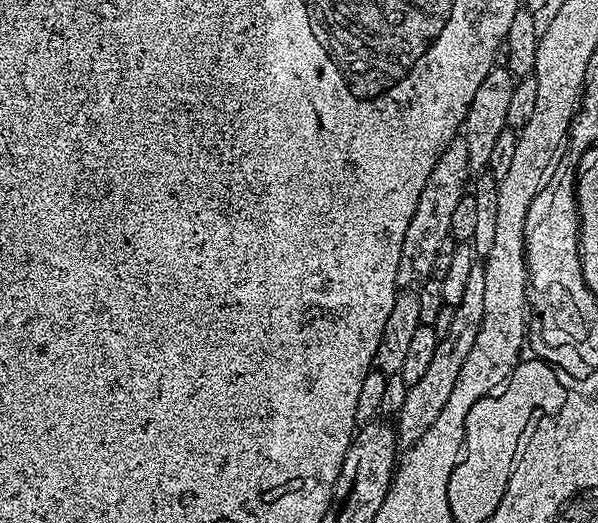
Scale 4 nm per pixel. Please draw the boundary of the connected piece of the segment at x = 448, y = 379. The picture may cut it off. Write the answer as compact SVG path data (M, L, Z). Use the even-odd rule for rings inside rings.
M474 262L467 283L464 285L463 298L449 312L451 313L449 325L446 326L445 332L443 328L440 333L435 346L435 354L431 358L430 364L427 365L423 378L419 378L419 382L409 385L407 398L401 409L395 414L397 443L402 449L412 448L415 442L419 442L419 438L423 438L423 434L435 422L435 418L439 418L439 413L443 410L443 405L447 402L451 390L455 390L459 369L463 367L463 362L467 362L467 353L470 352L471 346L475 346L479 326L483 326L485 283L487 283L487 278L484 263Z

